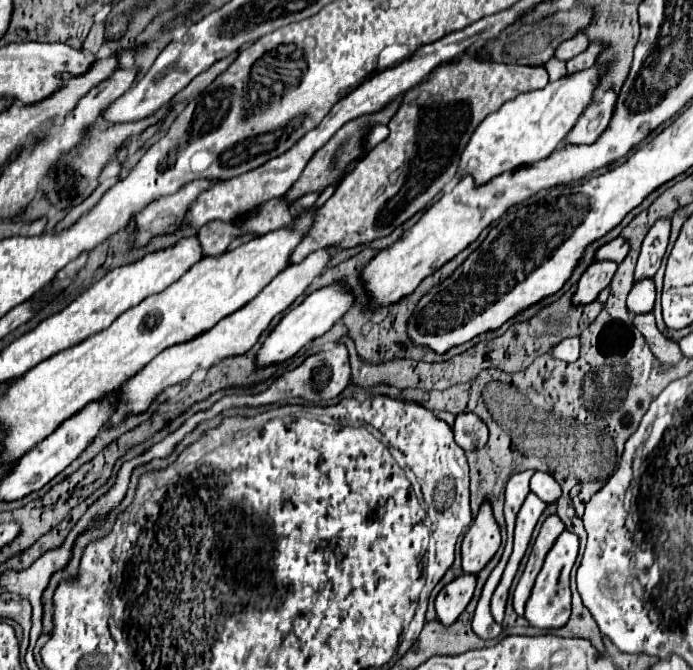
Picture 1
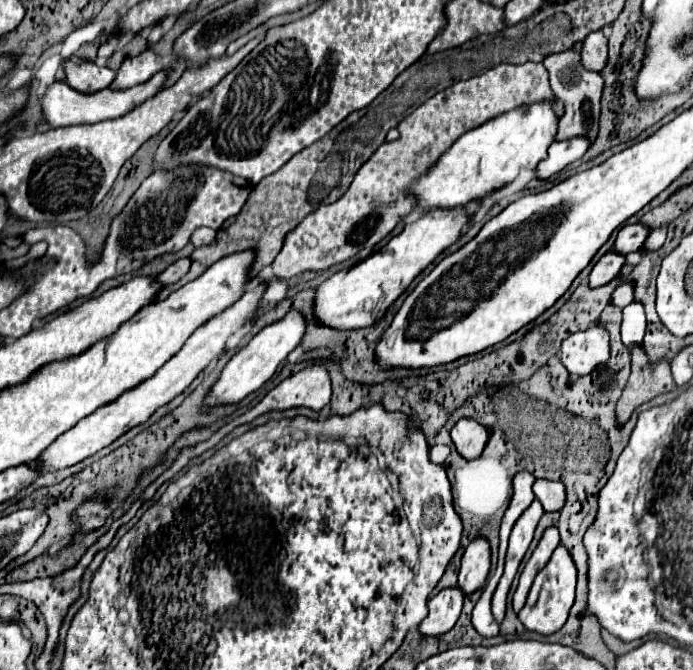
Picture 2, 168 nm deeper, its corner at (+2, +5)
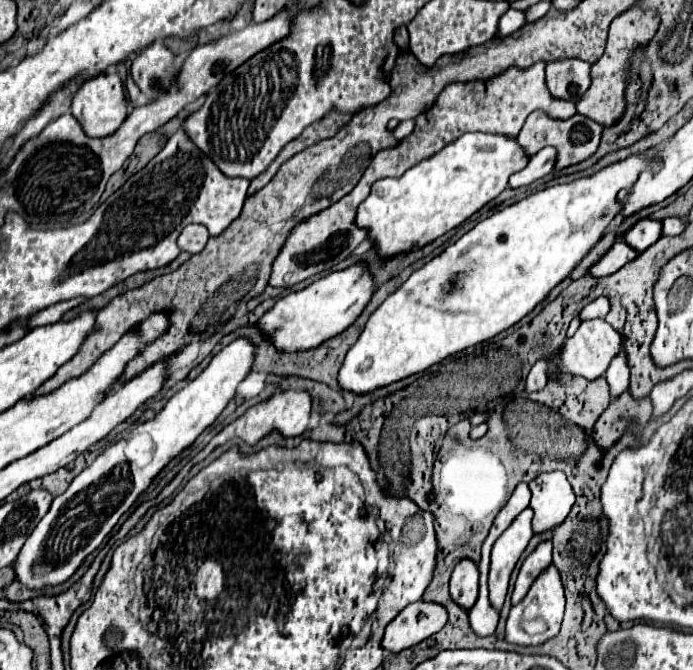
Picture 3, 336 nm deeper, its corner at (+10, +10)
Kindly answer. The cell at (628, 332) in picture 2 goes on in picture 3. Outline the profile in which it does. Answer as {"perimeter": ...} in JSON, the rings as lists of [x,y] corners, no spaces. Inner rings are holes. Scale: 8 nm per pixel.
{"perimeter":[[[622,336],[622,342],[620,342],[620,352],[612,358],[612,362],[606,370],[606,380],[610,384],[612,396],[618,396],[628,388],[630,366],[628,366],[628,358],[626,358],[626,352],[624,352],[624,336]]]}

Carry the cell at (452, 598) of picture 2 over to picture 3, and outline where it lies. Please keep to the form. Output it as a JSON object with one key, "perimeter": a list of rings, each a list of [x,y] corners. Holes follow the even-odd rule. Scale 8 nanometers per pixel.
{"perimeter":[[[418,600],[408,604],[388,626],[384,634],[384,648],[400,652],[416,646],[428,636],[440,632],[448,622],[448,612],[442,604]]]}

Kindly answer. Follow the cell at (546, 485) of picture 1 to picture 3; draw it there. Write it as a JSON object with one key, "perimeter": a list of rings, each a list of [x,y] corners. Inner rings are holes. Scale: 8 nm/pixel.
{"perimeter":[[[564,472],[540,474],[528,486],[532,490],[530,508],[534,510],[534,532],[544,532],[562,524],[574,504],[574,492]]]}

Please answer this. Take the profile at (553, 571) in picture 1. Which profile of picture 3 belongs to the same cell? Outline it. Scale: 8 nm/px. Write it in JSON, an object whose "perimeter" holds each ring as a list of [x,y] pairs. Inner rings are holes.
{"perimeter":[[[554,564],[544,568],[540,576],[534,580],[532,588],[524,596],[524,600],[510,608],[510,616],[506,620],[506,640],[520,646],[536,646],[556,636],[564,616],[564,586],[560,580],[560,572]]]}

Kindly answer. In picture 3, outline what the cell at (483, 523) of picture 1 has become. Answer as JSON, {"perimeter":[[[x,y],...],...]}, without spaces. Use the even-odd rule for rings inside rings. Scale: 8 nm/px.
{"perimeter":[[[460,560],[450,578],[450,594],[462,608],[472,608],[478,596],[478,564],[474,560]]]}

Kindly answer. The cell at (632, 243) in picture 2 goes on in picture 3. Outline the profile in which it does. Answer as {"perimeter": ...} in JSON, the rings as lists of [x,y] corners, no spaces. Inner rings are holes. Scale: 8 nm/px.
{"perimeter":[[[642,218],[630,230],[624,232],[624,242],[642,252],[650,244],[654,244],[660,236],[662,236],[662,222],[652,218]]]}

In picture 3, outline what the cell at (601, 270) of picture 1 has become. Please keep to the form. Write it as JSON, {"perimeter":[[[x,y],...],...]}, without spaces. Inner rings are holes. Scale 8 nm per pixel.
{"perimeter":[[[616,242],[594,266],[590,266],[588,272],[594,278],[604,278],[604,276],[610,276],[610,274],[618,272],[624,264],[628,264],[636,256],[638,256],[638,252],[632,246],[628,246],[626,242]]]}

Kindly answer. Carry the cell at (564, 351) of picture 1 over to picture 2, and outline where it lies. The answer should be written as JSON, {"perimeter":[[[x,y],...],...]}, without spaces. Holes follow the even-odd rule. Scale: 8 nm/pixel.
{"perimeter":[[[596,325],[568,337],[560,349],[560,361],[570,375],[590,375],[610,359],[610,335]]]}

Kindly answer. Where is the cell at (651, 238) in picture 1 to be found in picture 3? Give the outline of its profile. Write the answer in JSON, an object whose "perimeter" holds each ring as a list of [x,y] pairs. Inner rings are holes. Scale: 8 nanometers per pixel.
{"perimeter":[[[606,296],[592,300],[590,304],[584,306],[584,310],[580,312],[582,320],[592,320],[592,318],[604,318],[610,312],[610,300]]]}

